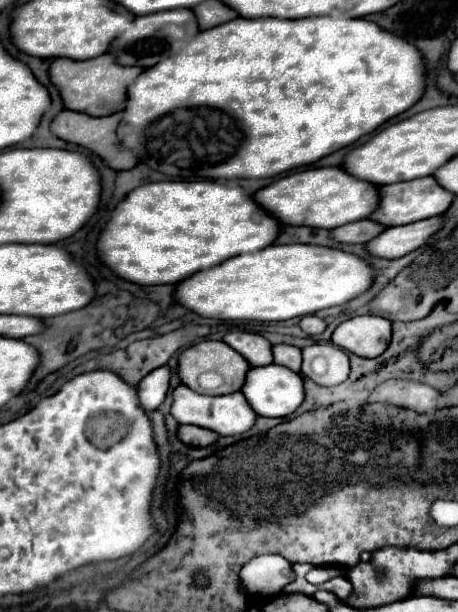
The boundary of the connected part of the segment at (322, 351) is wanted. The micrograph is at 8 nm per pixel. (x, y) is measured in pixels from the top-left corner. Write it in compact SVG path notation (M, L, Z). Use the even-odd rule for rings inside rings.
M311 344L311 346L303 348L303 368L301 368L301 374L305 374L307 378L315 380L321 386L337 386L337 384L341 384L349 376L349 358L337 346ZM317 356L323 356L327 360L327 364L329 364L329 368L327 368L327 372L323 376L317 376L311 370L311 362Z

